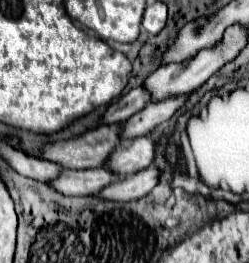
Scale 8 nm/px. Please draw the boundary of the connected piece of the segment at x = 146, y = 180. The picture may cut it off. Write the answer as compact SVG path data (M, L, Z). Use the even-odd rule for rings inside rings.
M148 167L148 169L142 169L142 171L126 177L126 179L118 179L118 181L110 183L96 195L106 201L126 203L126 201L134 201L134 199L148 195L156 183L158 183L158 169Z

